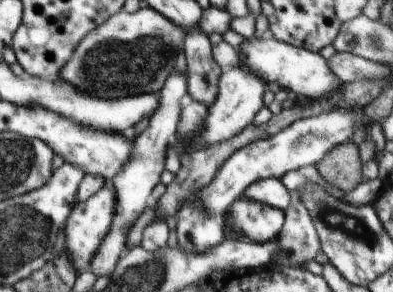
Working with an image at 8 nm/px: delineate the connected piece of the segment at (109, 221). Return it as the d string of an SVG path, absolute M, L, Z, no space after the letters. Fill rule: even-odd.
M107 183L101 191L95 193L85 201L77 202L74 212L71 213L69 220L66 222L66 240L65 246L69 251L71 263L75 265L78 273L90 270L93 253L100 247L101 241L105 239L105 235L109 233L109 229L113 228L115 212L118 207L118 193Z

